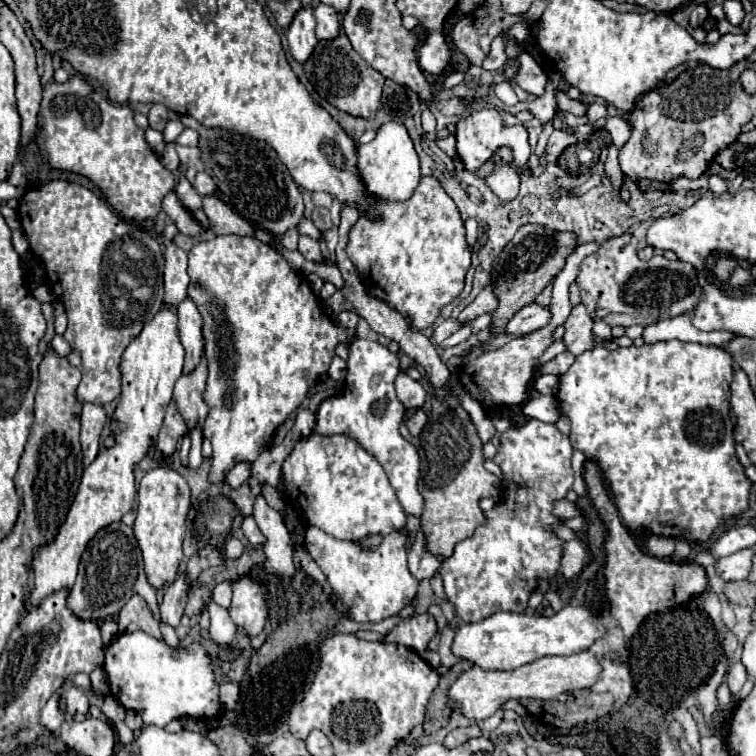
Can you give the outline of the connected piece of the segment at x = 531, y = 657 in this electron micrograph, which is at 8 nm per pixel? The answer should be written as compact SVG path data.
M564 607L552 617L528 613L494 613L478 623L460 625L452 643L452 653L466 659L484 671L512 671L548 655L572 655L588 649L600 639L604 627L600 617L594 617L586 607Z

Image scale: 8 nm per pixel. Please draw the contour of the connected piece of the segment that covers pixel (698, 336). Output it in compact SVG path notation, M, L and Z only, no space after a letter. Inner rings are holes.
M684 313L680 317L668 317L664 321L658 321L656 325L648 325L642 333L642 339L646 345L658 343L658 341L692 341L692 343L700 343L700 345L716 345L716 347L724 347L726 343L730 343L736 335L728 333L728 331L700 331L692 325L692 313Z

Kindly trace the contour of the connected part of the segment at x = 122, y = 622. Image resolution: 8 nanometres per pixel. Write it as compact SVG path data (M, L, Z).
M134 595L118 613L118 629L120 633L132 633L132 631L144 631L156 639L162 639L160 625L152 611L148 609L144 597Z

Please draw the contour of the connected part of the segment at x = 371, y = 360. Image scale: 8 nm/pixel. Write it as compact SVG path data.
M356 339L348 347L350 357L348 357L348 375L346 375L346 389L336 395L326 399L318 413L316 413L316 433L322 435L334 435L334 433L348 433L350 437L358 439L360 445L372 453L380 465L384 467L390 485L396 491L396 497L404 511L408 515L420 517L424 499L418 493L418 477L420 477L420 457L416 447L406 441L398 427L404 421L406 409L400 405L396 391L394 391L394 379L400 371L400 361L398 355L392 353L388 347L384 347L378 341L368 341L368 339Z

